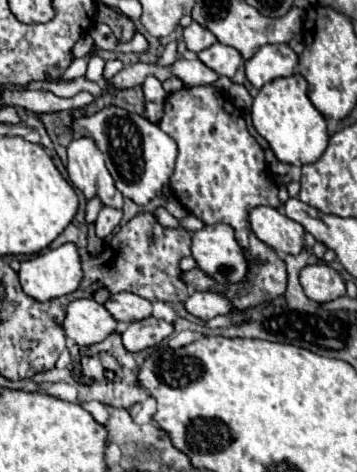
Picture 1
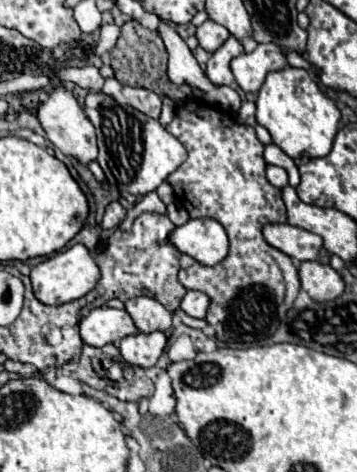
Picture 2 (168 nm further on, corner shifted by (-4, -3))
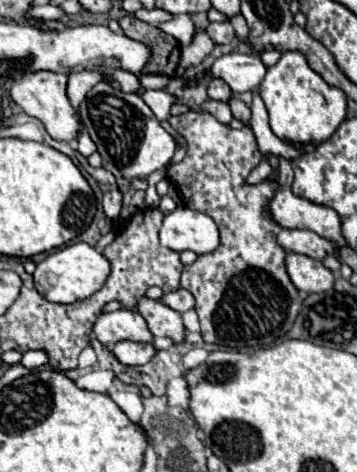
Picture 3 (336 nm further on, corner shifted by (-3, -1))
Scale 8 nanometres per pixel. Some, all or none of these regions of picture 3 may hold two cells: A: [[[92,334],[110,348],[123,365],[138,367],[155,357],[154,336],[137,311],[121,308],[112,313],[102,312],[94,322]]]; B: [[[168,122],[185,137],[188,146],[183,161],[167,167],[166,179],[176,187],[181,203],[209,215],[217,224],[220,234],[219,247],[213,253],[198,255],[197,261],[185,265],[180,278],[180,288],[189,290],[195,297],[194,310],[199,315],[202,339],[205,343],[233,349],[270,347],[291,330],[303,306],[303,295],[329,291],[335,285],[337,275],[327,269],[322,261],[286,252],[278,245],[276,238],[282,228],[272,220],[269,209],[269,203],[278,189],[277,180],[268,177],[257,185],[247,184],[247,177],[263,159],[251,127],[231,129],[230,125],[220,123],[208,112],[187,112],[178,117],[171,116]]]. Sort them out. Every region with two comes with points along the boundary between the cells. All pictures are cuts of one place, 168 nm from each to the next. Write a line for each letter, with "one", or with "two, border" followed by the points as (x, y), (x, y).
A: two, border (151, 342), (123, 339), (117, 341), (110, 348)
B: two, border (286, 252), (284, 257), (286, 273), (292, 284), (303, 294)

